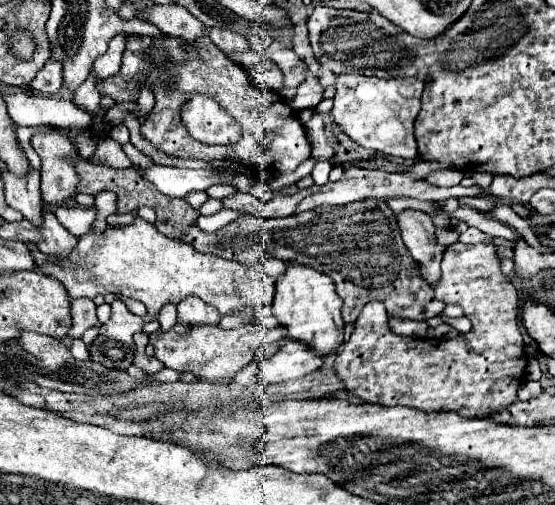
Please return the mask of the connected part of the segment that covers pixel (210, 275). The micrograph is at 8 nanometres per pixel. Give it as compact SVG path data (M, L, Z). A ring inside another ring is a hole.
M142 217L134 219L134 223L124 225L124 227L108 225L104 229L104 233L98 233L94 229L88 231L86 235L78 237L78 245L70 251L70 255L66 255L62 261L54 261L52 267L42 267L51 256L41 253L34 243L29 242L28 247L32 251L32 256L40 271L48 277L56 277L68 289L68 295L72 299L76 299L76 297L94 299L100 293L102 295L120 293L124 297L142 301L146 305L150 317L156 317L162 305L180 303L188 295L198 295L202 301L214 305L220 311L220 315L226 315L230 311L238 311L244 305L254 305L256 309L260 307L260 303L254 297L250 279L244 279L242 263L234 263L234 261L222 259L218 255L206 255L206 253L196 251L188 243L178 243L178 241L158 233L158 229L154 225L150 225L148 221L144 221Z

